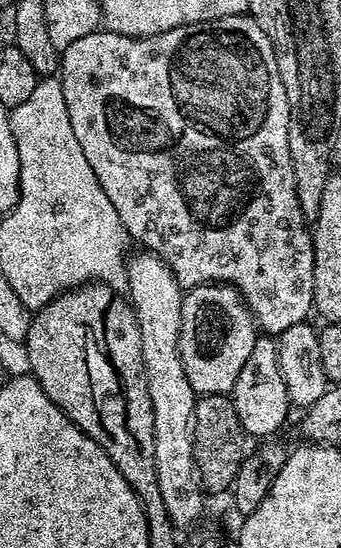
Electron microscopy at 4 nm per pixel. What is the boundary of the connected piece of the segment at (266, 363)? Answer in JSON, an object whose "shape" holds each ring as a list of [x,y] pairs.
{"shape":[[[257,338],[246,365],[242,365],[242,373],[238,373],[238,381],[234,381],[234,389],[230,393],[230,398],[238,413],[238,421],[242,421],[245,436],[275,436],[272,434],[287,421],[290,404],[286,393],[286,381],[282,381],[282,369],[278,365],[275,338]]]}

